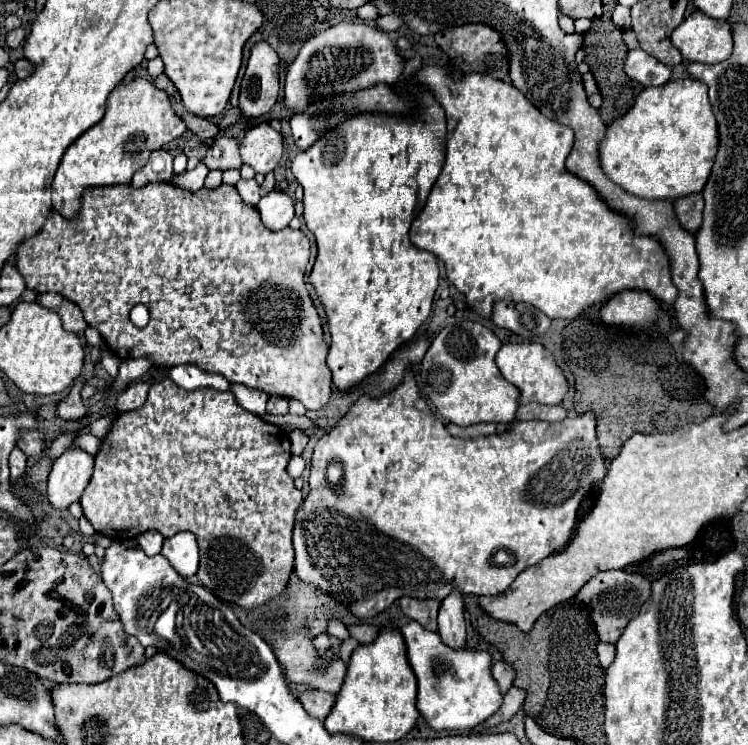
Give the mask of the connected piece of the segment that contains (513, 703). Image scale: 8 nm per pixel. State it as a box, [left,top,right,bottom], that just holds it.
[482,687,526,729]

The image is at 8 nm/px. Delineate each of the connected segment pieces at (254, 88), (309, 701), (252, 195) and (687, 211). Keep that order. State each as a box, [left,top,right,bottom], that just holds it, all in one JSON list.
[[240,41,280,119],[300,691,336,721],[236,179,261,205],[674,193,704,233]]

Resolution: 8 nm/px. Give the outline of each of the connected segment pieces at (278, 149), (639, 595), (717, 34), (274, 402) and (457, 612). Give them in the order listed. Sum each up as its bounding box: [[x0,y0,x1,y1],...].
[[240,123,282,173],[576,571,650,643],[672,11,732,63],[268,397,288,415],[438,593,466,649]]

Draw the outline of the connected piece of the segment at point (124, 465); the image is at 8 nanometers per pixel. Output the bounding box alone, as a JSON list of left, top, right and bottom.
[80,377,302,609]

